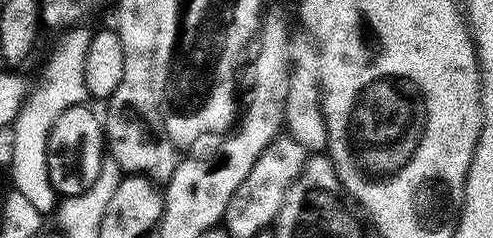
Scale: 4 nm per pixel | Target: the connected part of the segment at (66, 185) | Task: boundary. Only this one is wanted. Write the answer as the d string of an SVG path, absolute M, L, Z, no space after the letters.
M87 105L69 107L61 119L53 127L49 135L49 175L51 186L60 198L76 197L93 183L97 183L97 175L101 175L101 167L105 160L105 125L97 114Z

